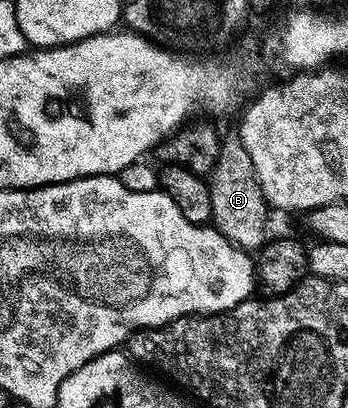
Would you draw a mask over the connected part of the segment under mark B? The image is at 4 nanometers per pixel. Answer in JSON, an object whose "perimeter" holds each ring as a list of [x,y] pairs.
{"perimeter":[[[239,135],[224,136],[218,150],[218,162],[207,177],[212,207],[211,223],[237,248],[252,254],[264,247],[270,233],[264,227],[268,224],[270,205],[264,197],[260,179],[256,173],[253,153],[246,150]]]}

